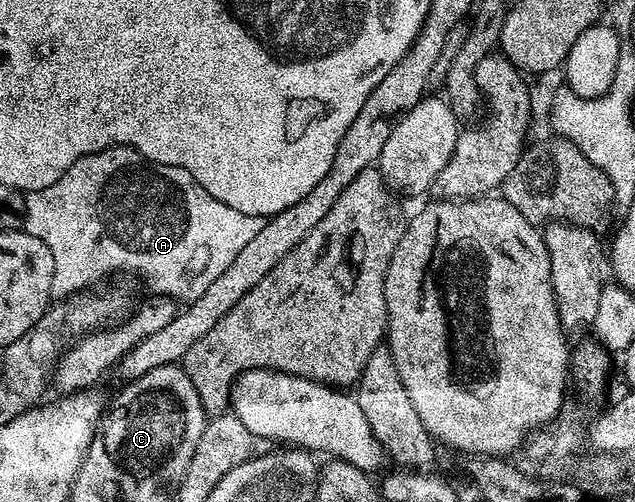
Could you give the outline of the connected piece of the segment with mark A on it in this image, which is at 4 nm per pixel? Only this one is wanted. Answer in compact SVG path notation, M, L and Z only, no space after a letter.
M109 147L94 155L84 155L55 185L28 192L23 199L24 207L24 231L39 237L51 249L51 261L55 263L51 281L54 296L75 295L100 284L100 279L116 271L130 271L149 282L154 296L185 305L201 296L203 289L231 265L233 258L263 229L266 220L264 215L239 213L239 209L223 205L185 167L152 163L131 147Z

